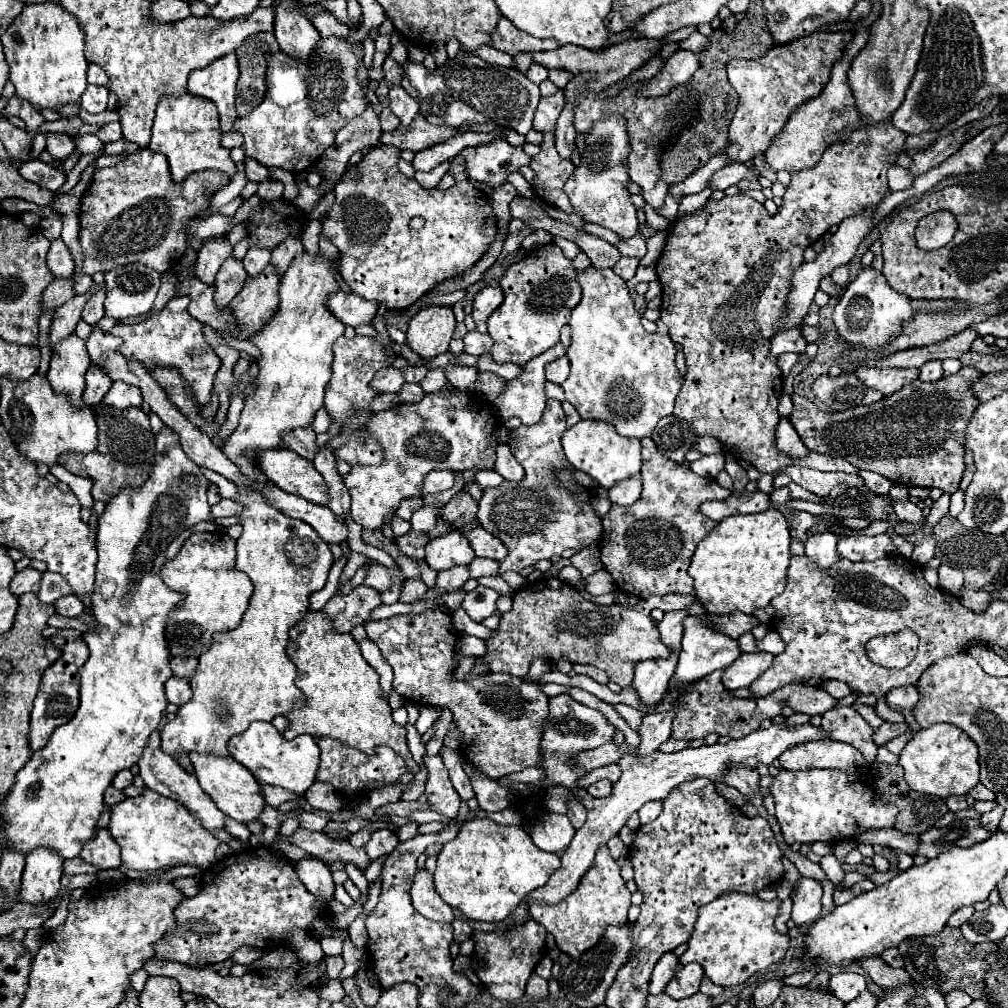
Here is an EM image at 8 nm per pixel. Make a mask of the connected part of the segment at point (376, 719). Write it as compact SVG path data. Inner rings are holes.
M310 610L306 618L290 628L286 656L298 668L296 686L304 694L304 702L286 716L290 720L284 730L286 740L300 734L314 738L330 736L366 754L374 754L376 746L388 746L406 760L410 772L416 774L420 770L408 750L406 728L392 720L392 710L380 690L376 670L362 658L358 642L350 634L336 632L332 620L322 610Z

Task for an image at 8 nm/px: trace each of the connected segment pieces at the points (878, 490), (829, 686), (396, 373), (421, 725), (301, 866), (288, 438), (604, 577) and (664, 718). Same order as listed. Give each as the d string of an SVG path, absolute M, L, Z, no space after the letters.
M858 470L858 474L864 478L866 486L874 492L874 494L888 494L892 488L892 482L876 472L866 472L866 470Z
M828 680L828 682L822 684L822 688L828 694L832 694L832 698L836 698L836 700L840 700L840 698L844 698L844 696L850 694L850 688L844 682L840 682L840 680Z
M388 366L388 368L382 368L374 380L372 380L372 388L378 392L378 394L384 394L384 392L398 392L404 384L404 374L402 370L394 368L394 366Z
M430 704L420 706L420 716L418 716L418 722L416 722L418 734L424 734L438 720L440 712L442 712L442 708L438 708L438 706L430 706Z
M306 858L296 862L296 872L310 894L332 900L334 898L334 880L328 866L316 858Z
M312 424L300 430L292 430L292 434L284 434L282 446L294 452L300 452L300 456L306 460L314 460L318 446L316 446L316 432L312 430Z
M598 570L586 578L586 592L592 596L602 596L602 594L608 594L614 590L616 590L616 586L614 586L614 580L608 574L608 570Z
M672 712L668 714L652 714L652 716L644 716L642 728L640 728L640 746L638 746L638 754L636 756L644 756L654 752L662 742L666 742L670 738L670 726L672 726Z

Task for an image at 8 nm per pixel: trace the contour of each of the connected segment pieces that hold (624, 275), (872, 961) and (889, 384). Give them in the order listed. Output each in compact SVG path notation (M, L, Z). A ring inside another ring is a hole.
M620 258L618 262L616 262L616 266L612 268L612 272L614 274L618 274L622 280L630 280L634 274L636 274L636 260L634 258Z
M874 956L874 958L864 958L858 962L870 976L872 980L880 986L880 988L888 988L888 990L898 990L900 986L906 986L912 982L912 978L908 976L906 970L902 968L892 968L888 964L884 964L882 958Z
M870 366L856 368L854 374L860 378L860 382L872 390L878 390L882 396L890 396L902 386L910 384L912 380L918 378L918 370L912 368L886 368L886 370L876 370Z

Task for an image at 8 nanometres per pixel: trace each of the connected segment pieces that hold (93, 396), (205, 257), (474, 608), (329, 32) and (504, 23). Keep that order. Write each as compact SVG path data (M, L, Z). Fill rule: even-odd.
M90 366L86 374L86 388L84 388L82 400L88 406L98 406L104 400L110 386L112 386L112 380L98 366Z
M228 238L204 240L202 248L198 250L198 260L196 260L196 264L194 264L196 276L198 276L204 284L212 286L218 268L222 266L222 262L224 262L230 254L232 254L232 244L228 242Z
M478 586L476 590L466 592L462 608L466 610L466 614L474 622L482 622L484 618L488 618L488 616L492 616L496 612L496 606L494 606L496 600L498 600L498 592L494 588Z
M318 12L312 18L312 24L320 32L321 37L338 36L346 38L350 29L340 23L330 12Z
M500 18L498 28L492 32L492 46L514 56L518 52L538 52L538 50L556 50L556 40L540 40L522 30L518 30L510 20Z

